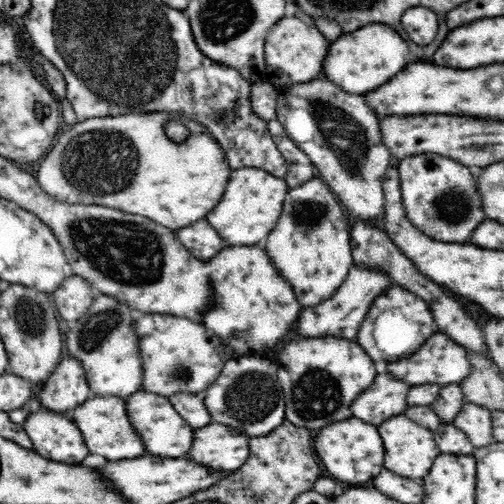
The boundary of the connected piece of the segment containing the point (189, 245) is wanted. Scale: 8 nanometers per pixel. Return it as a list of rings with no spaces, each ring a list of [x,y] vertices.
[[[206,220],[176,230],[176,237],[192,255],[206,262],[226,246]]]

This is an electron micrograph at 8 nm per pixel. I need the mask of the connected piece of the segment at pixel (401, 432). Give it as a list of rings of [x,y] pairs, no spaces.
[[[404,413],[388,418],[377,427],[384,440],[384,448],[386,448],[384,468],[388,468],[400,476],[421,481],[430,472],[435,458],[441,453],[434,440],[433,431],[410,420]]]

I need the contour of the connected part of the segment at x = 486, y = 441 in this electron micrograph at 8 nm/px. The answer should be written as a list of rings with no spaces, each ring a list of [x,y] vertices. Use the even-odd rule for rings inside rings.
[[[471,403],[456,414],[452,424],[464,432],[474,449],[488,446],[495,442],[492,435],[491,411]]]

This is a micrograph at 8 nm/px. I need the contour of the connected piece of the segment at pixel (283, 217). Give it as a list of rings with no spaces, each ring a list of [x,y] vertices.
[[[311,178],[286,194],[276,228],[268,234],[266,250],[303,307],[326,302],[346,280],[354,264],[349,225],[344,206],[323,180]]]

